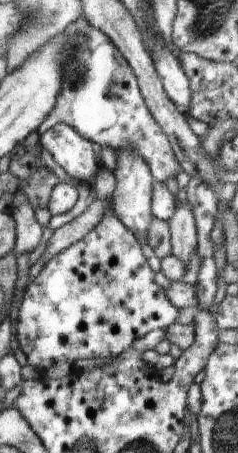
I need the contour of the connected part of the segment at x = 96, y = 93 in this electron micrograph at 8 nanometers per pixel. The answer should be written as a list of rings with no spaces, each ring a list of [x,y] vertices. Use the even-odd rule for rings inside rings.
[[[83,16],[67,26],[66,35],[70,38],[72,52],[62,66],[60,98],[39,125],[38,133],[42,135],[55,124],[65,123],[99,148],[133,149],[147,163],[157,182],[175,179],[182,167],[175,158],[173,144],[146,105],[138,77],[122,52],[111,38]]]

